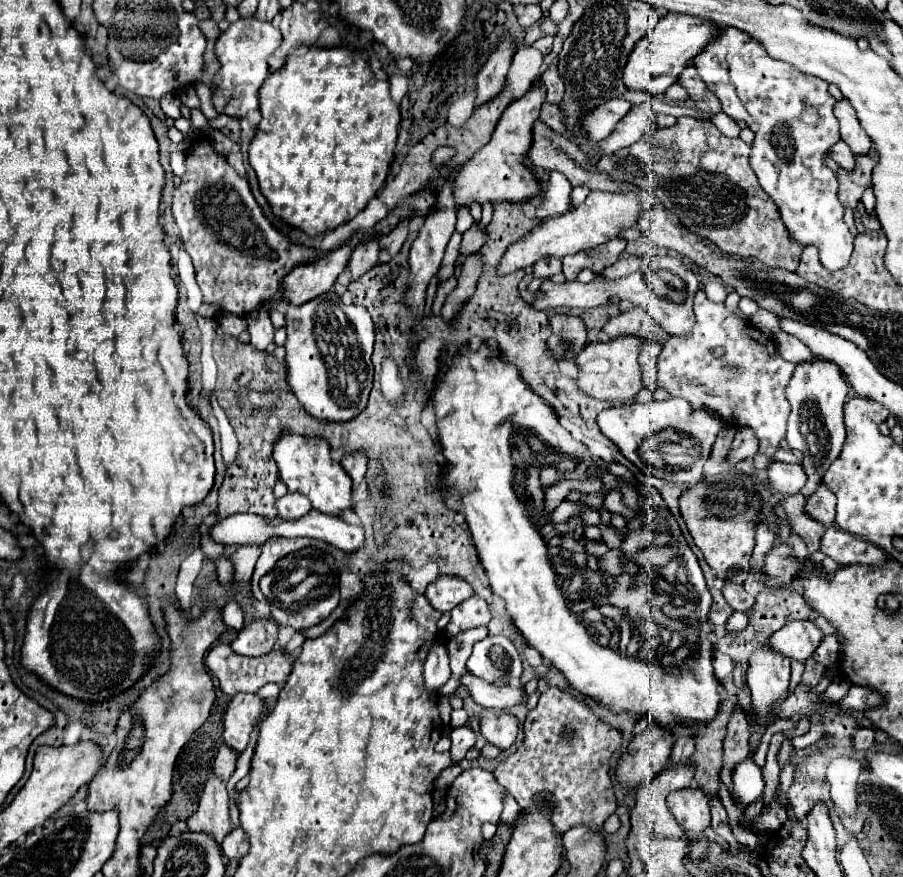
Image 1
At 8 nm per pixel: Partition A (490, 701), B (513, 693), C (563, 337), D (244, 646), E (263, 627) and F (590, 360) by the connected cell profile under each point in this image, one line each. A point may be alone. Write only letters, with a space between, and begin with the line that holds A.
A B
C
D E
F

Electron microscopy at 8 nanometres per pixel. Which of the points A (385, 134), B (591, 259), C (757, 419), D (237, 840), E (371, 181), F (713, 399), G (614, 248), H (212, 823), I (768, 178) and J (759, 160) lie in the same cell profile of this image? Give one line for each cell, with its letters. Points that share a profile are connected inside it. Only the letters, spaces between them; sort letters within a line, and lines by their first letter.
A E
B G
C F
D
H
I J

